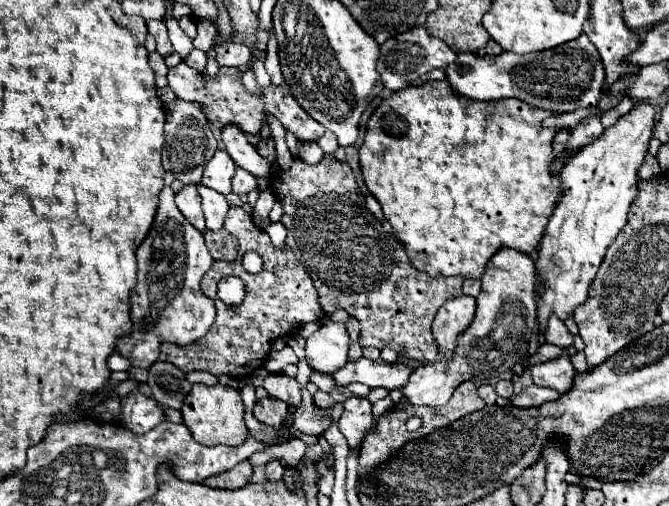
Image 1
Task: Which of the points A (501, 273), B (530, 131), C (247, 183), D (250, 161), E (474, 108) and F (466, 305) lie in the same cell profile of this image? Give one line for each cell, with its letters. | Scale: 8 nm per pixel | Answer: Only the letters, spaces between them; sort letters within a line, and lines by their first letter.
A
B E
C
D
F

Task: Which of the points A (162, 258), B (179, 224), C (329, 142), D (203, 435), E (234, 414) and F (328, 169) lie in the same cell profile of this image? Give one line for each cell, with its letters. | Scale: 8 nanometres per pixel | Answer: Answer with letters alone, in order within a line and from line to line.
A B
C
D E
F

